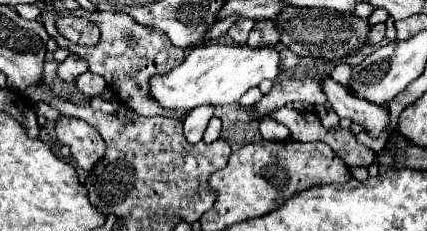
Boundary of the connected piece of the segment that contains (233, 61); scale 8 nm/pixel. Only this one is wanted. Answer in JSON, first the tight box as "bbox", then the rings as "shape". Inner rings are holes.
{"bbox":[151,45,281,111],"shape":[[[203,45],[199,49],[191,49],[187,53],[187,59],[175,67],[171,73],[167,75],[155,75],[151,77],[151,95],[161,103],[165,105],[165,109],[179,109],[179,111],[191,111],[199,105],[229,105],[229,103],[237,103],[239,97],[251,89],[251,87],[257,87],[263,79],[271,79],[275,81],[281,73],[281,57],[279,57],[279,49],[275,47],[257,47],[257,49],[251,49],[247,45]]]}

